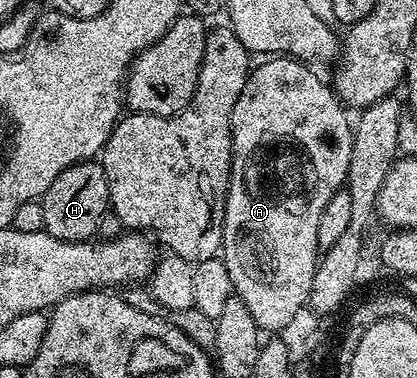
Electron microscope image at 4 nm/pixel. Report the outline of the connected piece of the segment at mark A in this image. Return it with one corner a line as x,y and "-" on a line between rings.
273,55
265,61
261,66
254,68
250,72
247,83
243,87
243,91
239,91
239,100
235,103
235,111
231,115
231,135
233,136
233,162
231,163
231,171
229,172
229,190
225,196
225,218
223,219
223,239
221,240
221,252
219,254
220,260
225,262
227,267
227,275
231,275
231,283
233,284
233,292
239,298
243,299
243,303
247,303
247,311
251,311
251,319
255,319
258,330
264,331
269,335
277,335
282,332
283,329
287,327
287,323
290,323
291,319
294,318
295,314
298,313
303,308
306,308
309,303
308,296
311,294
311,283
315,278
315,271
319,260
319,246
317,240
319,239
319,218
323,216
323,207
327,207
327,203
331,200
336,193
342,192
343,186
346,184
348,179
348,164
351,163
351,153
353,147
353,137
354,137
354,126
349,125
349,117
345,112
347,112
346,106
343,104
341,98
334,92
334,86
324,81
319,74
316,73
316,68
310,67
304,61
298,61
295,57
286,57
284,55

